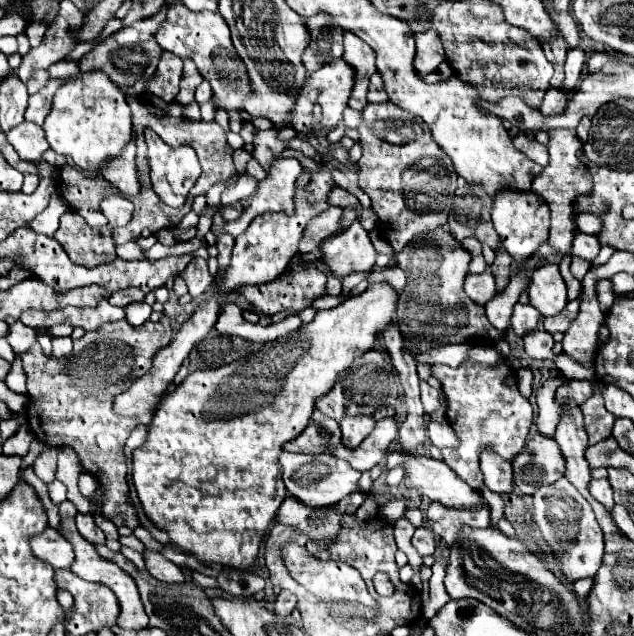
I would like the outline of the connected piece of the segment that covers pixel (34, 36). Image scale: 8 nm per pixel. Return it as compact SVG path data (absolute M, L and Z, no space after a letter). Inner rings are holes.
M29 23L29 27L27 27L25 33L27 33L27 37L29 37L31 47L39 47L39 43L43 41L45 29L47 29L47 25L43 25L43 23Z

